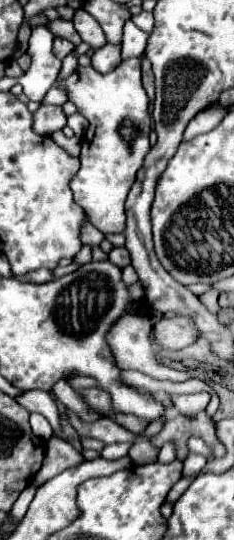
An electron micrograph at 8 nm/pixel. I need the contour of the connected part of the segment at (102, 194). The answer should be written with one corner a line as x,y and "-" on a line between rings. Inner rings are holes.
132,57
132,59
124,59
114,71
102,75
98,73
92,65
88,67
76,67
66,81
58,83
58,89
64,89
68,93
68,101
74,103
78,107
78,113
84,115
90,123
88,133
84,135
84,145
88,149
80,151
80,171
76,173
76,177
70,181
70,187
74,191
74,201
90,215
90,221
94,227
98,227
102,233
122,233
126,215
124,215
124,201
126,195
134,183
136,171
140,169
144,155
150,151
150,143
148,143
148,135
150,135
150,111
148,111
148,97
146,91
142,87
142,59
140,57

